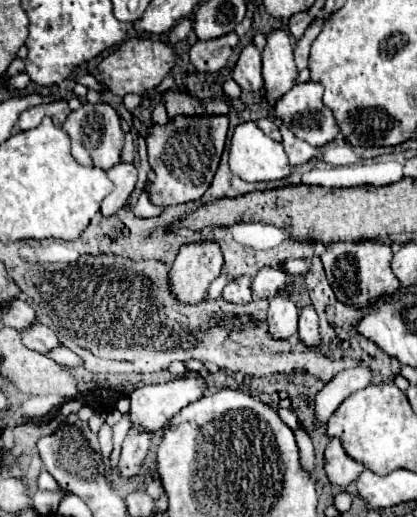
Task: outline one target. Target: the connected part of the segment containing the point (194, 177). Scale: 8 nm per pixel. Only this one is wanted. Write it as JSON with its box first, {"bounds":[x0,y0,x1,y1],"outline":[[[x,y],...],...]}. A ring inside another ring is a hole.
{"bounds":[146,115,228,207],"outline":[[[176,115],[166,125],[150,125],[146,129],[148,163],[156,171],[156,179],[146,185],[152,205],[170,207],[198,201],[212,185],[218,171],[228,133],[228,115]]]}

